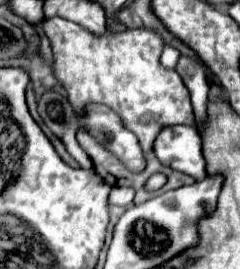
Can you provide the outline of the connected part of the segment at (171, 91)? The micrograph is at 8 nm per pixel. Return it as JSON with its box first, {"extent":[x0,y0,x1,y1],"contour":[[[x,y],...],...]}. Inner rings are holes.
{"extent":[43,17,195,205],"contour":[[[61,17],[45,19],[43,31],[51,41],[53,73],[57,81],[63,85],[63,89],[67,91],[67,99],[73,103],[75,111],[82,111],[87,103],[109,105],[121,115],[123,125],[137,135],[143,155],[147,155],[147,167],[141,173],[131,173],[123,167],[123,163],[119,163],[119,159],[113,153],[105,151],[85,127],[81,127],[77,130],[77,141],[83,147],[83,151],[91,157],[93,169],[103,177],[103,181],[113,187],[117,185],[133,187],[137,191],[133,201],[135,205],[143,203],[147,195],[161,195],[165,191],[195,183],[193,177],[159,163],[159,159],[153,153],[151,139],[155,139],[155,135],[163,127],[177,125],[177,123],[193,125],[193,109],[189,107],[191,99],[187,87],[183,85],[183,79],[175,71],[163,69],[159,63],[159,55],[163,51],[161,37],[147,29],[127,29],[125,33],[107,31],[103,37],[93,37],[89,31],[83,31],[83,27]],[[157,171],[167,175],[167,183],[155,193],[143,191],[143,183]]]}

